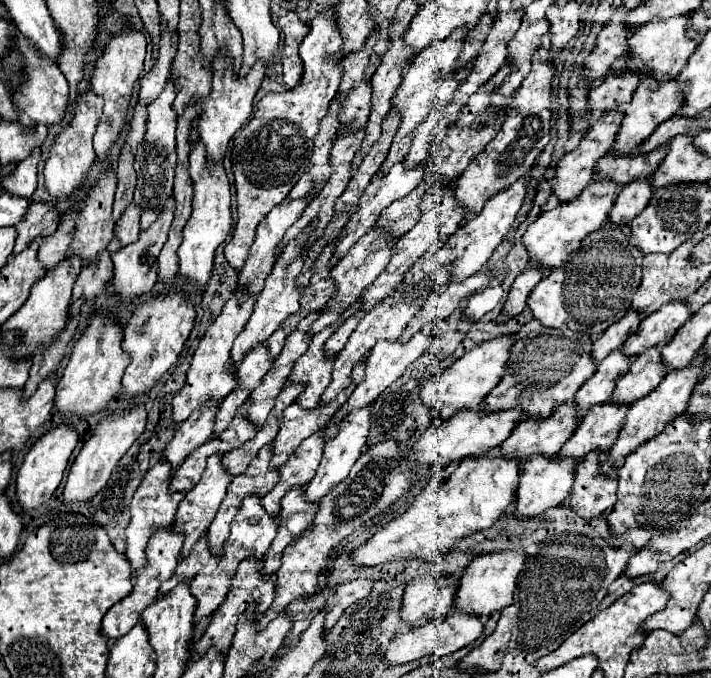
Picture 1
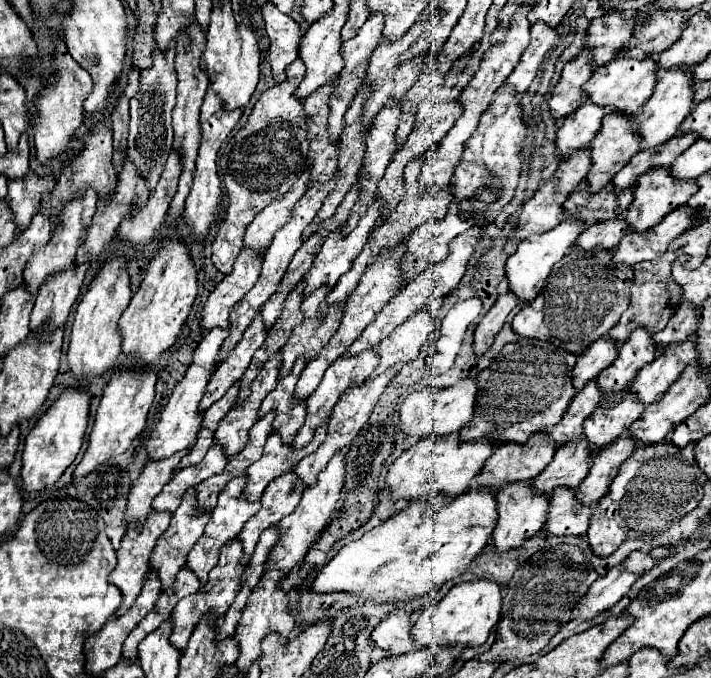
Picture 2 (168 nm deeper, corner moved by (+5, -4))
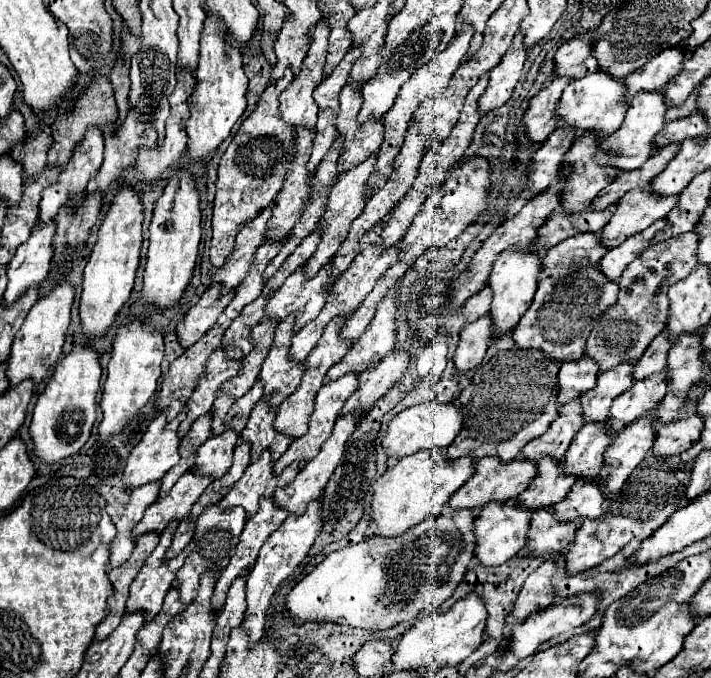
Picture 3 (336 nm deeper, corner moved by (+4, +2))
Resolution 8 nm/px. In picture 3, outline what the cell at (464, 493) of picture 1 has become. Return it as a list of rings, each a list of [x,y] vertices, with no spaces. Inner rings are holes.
[[[456,509],[446,515],[434,515],[424,523],[412,527],[404,535],[398,537],[382,537],[372,535],[356,545],[348,545],[344,549],[332,551],[326,555],[322,563],[318,563],[312,573],[308,573],[290,593],[284,605],[284,611],[294,623],[302,621],[336,621],[346,623],[350,627],[374,629],[382,631],[394,627],[396,623],[410,621],[420,611],[438,611],[440,605],[452,595],[454,587],[460,583],[462,575],[468,569],[470,559],[476,549],[474,535],[474,511],[472,509]]]

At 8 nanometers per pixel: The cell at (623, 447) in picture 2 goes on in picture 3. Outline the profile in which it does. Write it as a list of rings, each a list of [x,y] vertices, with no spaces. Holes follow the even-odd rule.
[[[576,481],[566,499],[554,505],[558,519],[574,521],[574,519],[598,519],[606,513],[606,493],[600,489],[598,481]]]

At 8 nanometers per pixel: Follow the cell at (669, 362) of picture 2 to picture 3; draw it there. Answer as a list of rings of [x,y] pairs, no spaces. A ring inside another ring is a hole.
[[[668,369],[654,373],[646,379],[638,379],[630,391],[618,395],[612,403],[608,425],[614,431],[620,431],[634,419],[640,419],[646,411],[656,407],[660,399],[666,395],[668,387]]]

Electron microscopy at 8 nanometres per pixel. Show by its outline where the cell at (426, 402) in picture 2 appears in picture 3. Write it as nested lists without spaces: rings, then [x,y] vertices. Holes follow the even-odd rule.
[[[426,401],[420,405],[412,405],[404,411],[400,411],[394,419],[390,419],[388,423],[388,433],[386,439],[382,441],[388,457],[406,457],[412,455],[414,451],[420,449],[432,449],[432,451],[444,451],[454,437],[458,435],[458,431],[462,429],[462,409],[458,407],[458,403],[434,403],[434,401]]]

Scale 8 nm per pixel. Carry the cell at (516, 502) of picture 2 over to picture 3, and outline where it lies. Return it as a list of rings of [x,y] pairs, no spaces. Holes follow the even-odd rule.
[[[490,501],[484,505],[484,509],[478,513],[474,531],[476,531],[476,557],[482,565],[502,565],[510,557],[514,557],[524,545],[530,531],[530,517],[534,511],[530,507],[522,507],[514,501]]]

